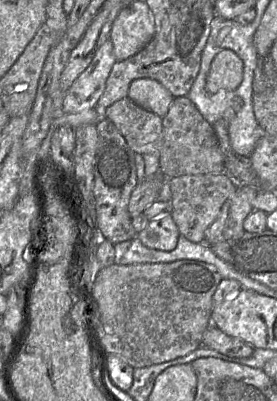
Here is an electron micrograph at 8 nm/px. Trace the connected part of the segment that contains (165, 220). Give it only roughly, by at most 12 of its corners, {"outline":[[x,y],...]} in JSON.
{"outline":[[171,213],[154,217],[137,234],[148,248],[172,251],[180,232]]}

